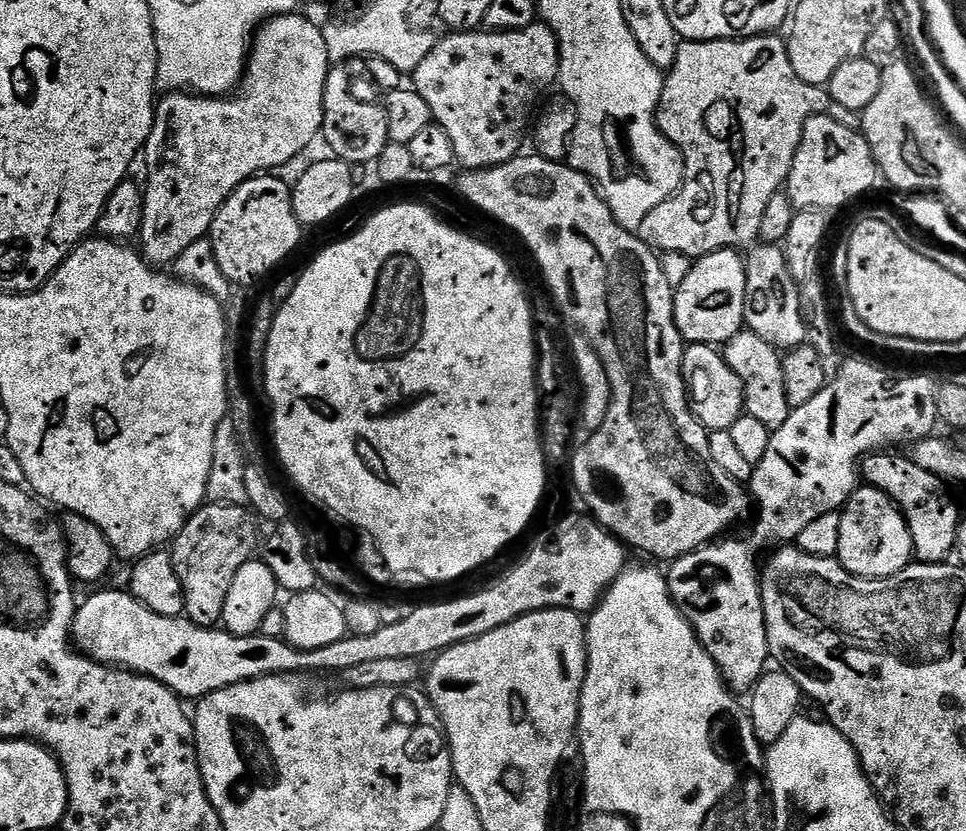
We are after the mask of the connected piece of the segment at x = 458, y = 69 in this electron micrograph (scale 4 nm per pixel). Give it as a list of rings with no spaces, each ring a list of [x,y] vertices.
[[[537,22],[520,32],[473,30],[440,36],[414,71],[414,87],[418,94],[422,94],[422,98],[426,98],[426,106],[430,106],[433,121],[446,130],[454,146],[455,163],[461,164],[461,169],[475,170],[493,168],[521,155],[524,131],[527,133],[530,128],[528,115],[539,102],[540,95],[551,84],[557,83],[559,74],[560,43],[547,24]]]

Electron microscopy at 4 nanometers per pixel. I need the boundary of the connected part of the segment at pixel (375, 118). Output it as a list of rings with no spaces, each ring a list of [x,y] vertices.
[[[334,66],[328,71],[326,80],[326,90],[324,91],[324,116],[323,126],[321,128],[321,135],[325,139],[329,148],[332,150],[331,155],[335,159],[340,159],[344,163],[353,166],[359,164],[372,164],[375,163],[377,157],[380,156],[382,150],[390,142],[388,139],[388,123],[385,120],[385,112],[381,105],[376,105],[362,100],[352,98],[350,94],[350,76],[344,70],[345,67]]]

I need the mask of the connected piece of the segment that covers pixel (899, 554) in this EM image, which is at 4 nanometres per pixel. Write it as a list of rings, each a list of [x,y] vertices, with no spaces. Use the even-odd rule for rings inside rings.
[[[871,486],[857,487],[840,516],[836,556],[849,576],[861,580],[885,580],[913,563],[910,530],[887,494]]]

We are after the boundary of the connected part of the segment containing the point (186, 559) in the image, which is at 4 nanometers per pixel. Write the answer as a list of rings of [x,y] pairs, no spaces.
[[[208,502],[184,523],[184,529],[171,545],[172,565],[178,574],[178,582],[182,582],[184,616],[199,628],[221,623],[222,606],[226,606],[230,582],[234,582],[234,574],[238,574],[257,551],[255,523],[257,521],[247,507]]]

